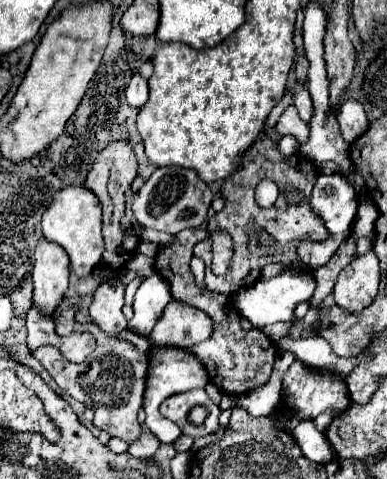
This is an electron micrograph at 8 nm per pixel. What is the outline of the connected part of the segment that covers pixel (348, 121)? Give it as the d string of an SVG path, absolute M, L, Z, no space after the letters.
M348 99L340 109L338 109L338 125L340 125L340 133L344 137L346 143L352 143L356 141L368 127L368 121L366 121L366 113L364 113L364 107L360 101L356 99Z

